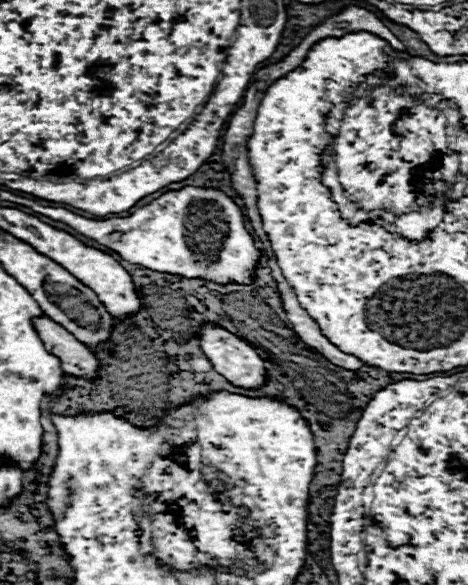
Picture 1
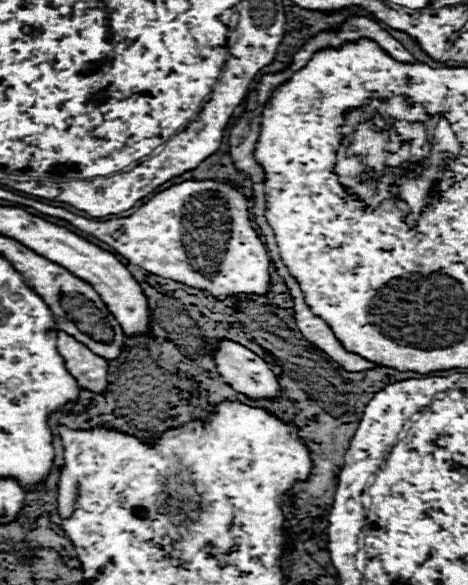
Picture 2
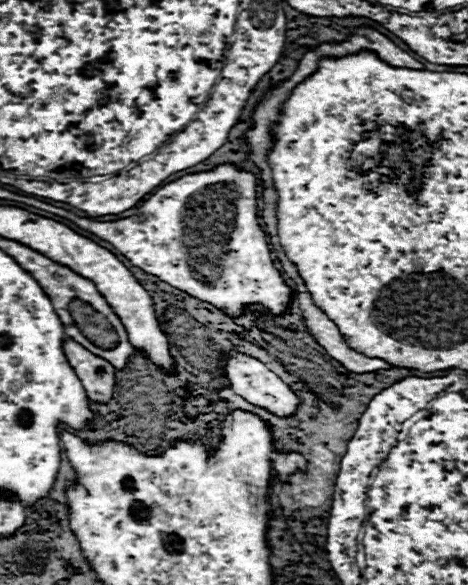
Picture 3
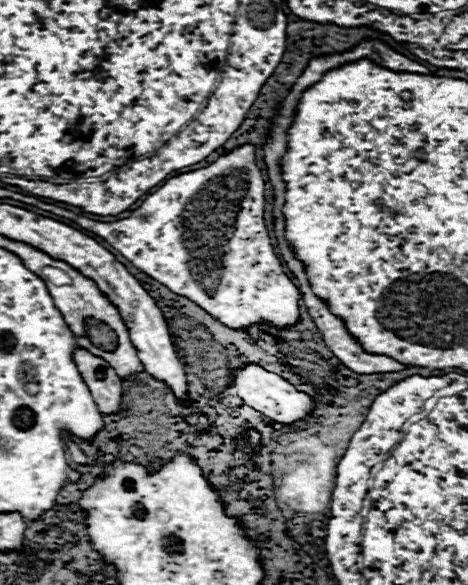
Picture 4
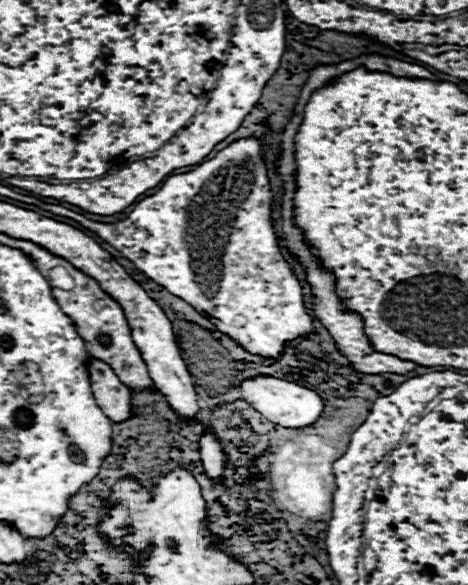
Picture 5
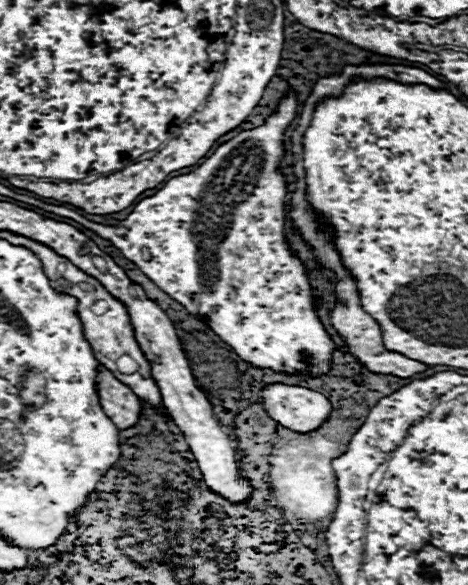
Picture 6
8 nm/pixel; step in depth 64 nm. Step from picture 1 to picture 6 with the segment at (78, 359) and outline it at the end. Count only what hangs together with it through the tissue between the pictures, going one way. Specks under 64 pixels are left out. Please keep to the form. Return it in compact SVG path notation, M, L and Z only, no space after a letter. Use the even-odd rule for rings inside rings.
M102 364L100 374L96 376L96 384L100 394L100 406L104 406L108 418L112 418L112 422L116 422L120 430L134 426L142 414L140 398Z

